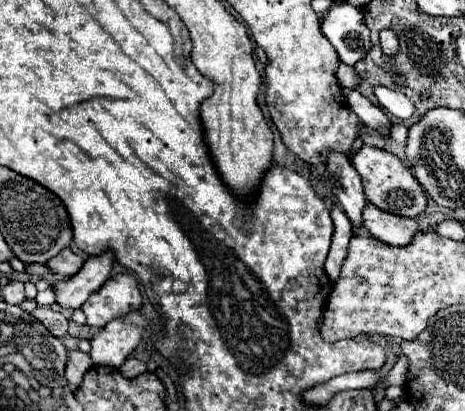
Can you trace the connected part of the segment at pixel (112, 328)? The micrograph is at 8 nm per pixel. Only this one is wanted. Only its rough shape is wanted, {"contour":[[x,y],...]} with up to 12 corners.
{"contour":[[135,311],[91,337],[95,365],[119,369],[139,345],[145,315]]}

